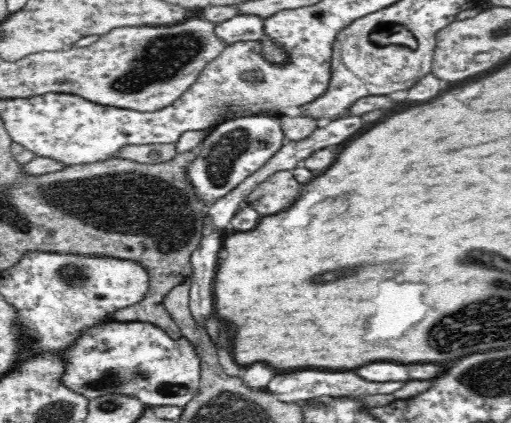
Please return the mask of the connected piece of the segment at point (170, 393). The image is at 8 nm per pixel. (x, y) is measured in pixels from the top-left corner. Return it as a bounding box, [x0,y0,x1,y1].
[60,320,201,407]

